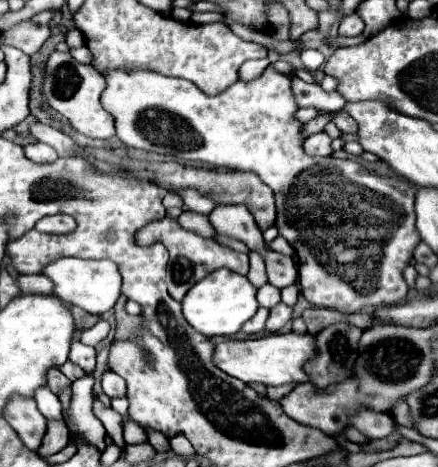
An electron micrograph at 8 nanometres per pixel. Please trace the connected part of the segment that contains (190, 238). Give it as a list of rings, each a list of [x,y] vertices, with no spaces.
[[[160,219],[160,221],[152,221],[148,225],[144,225],[144,229],[140,229],[140,233],[136,233],[136,241],[150,241],[152,243],[162,243],[168,253],[170,253],[170,263],[168,263],[168,293],[176,299],[182,301],[184,295],[188,293],[188,289],[192,285],[196,285],[196,281],[200,281],[204,275],[216,271],[216,269],[230,269],[234,273],[246,275],[248,273],[248,255],[246,253],[236,253],[224,245],[218,245],[214,239],[204,239],[196,233],[184,231],[178,227],[176,219]]]

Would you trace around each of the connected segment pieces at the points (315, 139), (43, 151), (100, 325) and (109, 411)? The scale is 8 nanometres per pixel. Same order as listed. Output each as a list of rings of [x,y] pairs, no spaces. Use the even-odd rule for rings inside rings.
[[[314,133],[306,139],[304,149],[308,155],[332,155],[332,137],[322,133]]]
[[[30,143],[24,147],[24,155],[28,159],[32,159],[34,163],[52,163],[58,159],[58,153],[50,147],[50,145],[44,145],[44,143]]]
[[[100,319],[94,327],[90,327],[90,329],[86,329],[86,331],[82,331],[80,333],[80,341],[84,343],[84,345],[98,345],[106,335],[108,335],[108,331],[110,331],[110,325],[108,325],[108,321],[104,321],[104,319]]]
[[[95,399],[93,404],[93,412],[100,423],[104,425],[106,429],[106,435],[112,439],[114,445],[118,445],[120,449],[125,446],[123,439],[123,427],[125,418],[117,414],[111,407],[105,406],[98,399]]]

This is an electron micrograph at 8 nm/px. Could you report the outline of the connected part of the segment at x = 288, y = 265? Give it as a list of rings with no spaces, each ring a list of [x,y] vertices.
[[[264,251],[262,257],[264,257],[264,263],[266,263],[268,281],[272,285],[276,285],[278,289],[284,289],[284,287],[296,283],[298,269],[296,269],[296,263],[290,257],[280,255],[276,251]]]

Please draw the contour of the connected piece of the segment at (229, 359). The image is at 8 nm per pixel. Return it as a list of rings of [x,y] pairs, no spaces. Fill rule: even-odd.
[[[276,333],[250,341],[224,341],[216,347],[214,363],[228,375],[262,385],[284,385],[284,383],[308,383],[310,377],[304,373],[304,363],[316,357],[316,335],[310,333]]]

